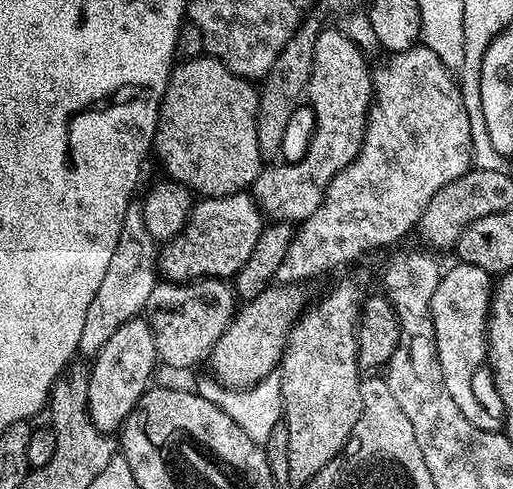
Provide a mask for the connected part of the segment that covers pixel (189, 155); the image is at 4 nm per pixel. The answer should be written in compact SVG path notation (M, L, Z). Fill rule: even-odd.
M211 57L198 59L185 59L177 62L172 68L172 75L168 79L168 88L160 106L160 120L156 123L156 138L154 140L154 155L164 162L164 167L169 171L171 178L178 183L184 183L193 192L204 197L219 197L221 195L238 195L247 192L252 182L258 177L262 166L262 156L258 145L258 113L260 112L260 97L257 88L241 75L235 75L224 63Z

